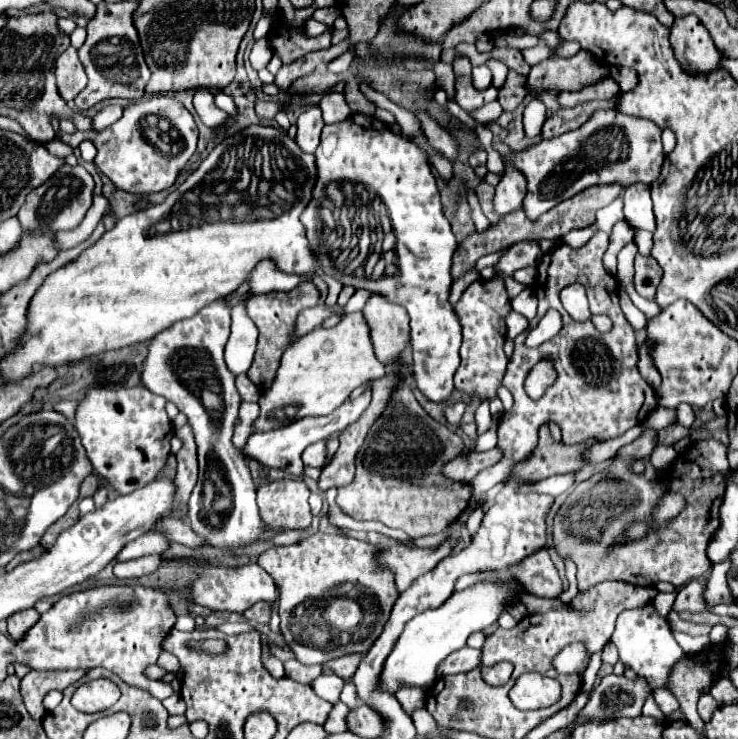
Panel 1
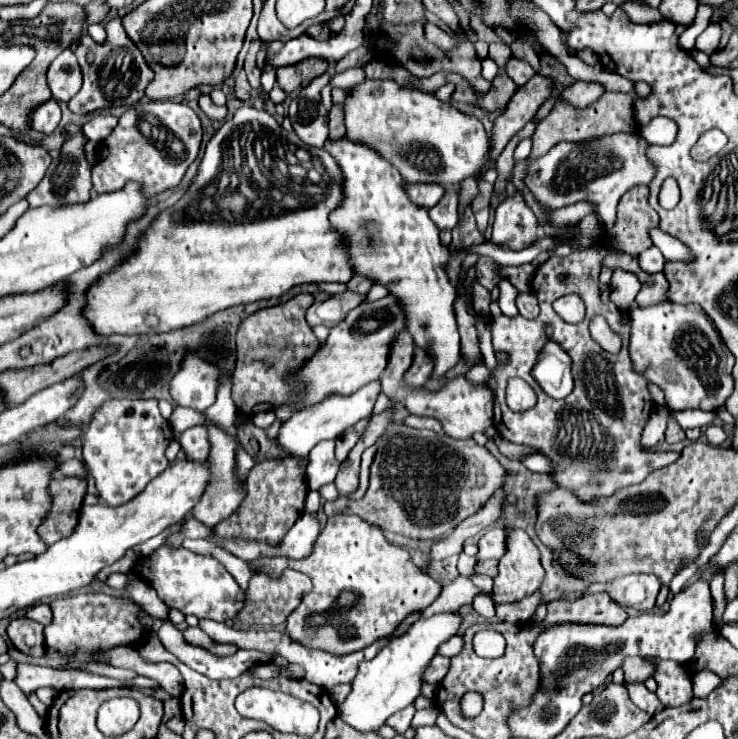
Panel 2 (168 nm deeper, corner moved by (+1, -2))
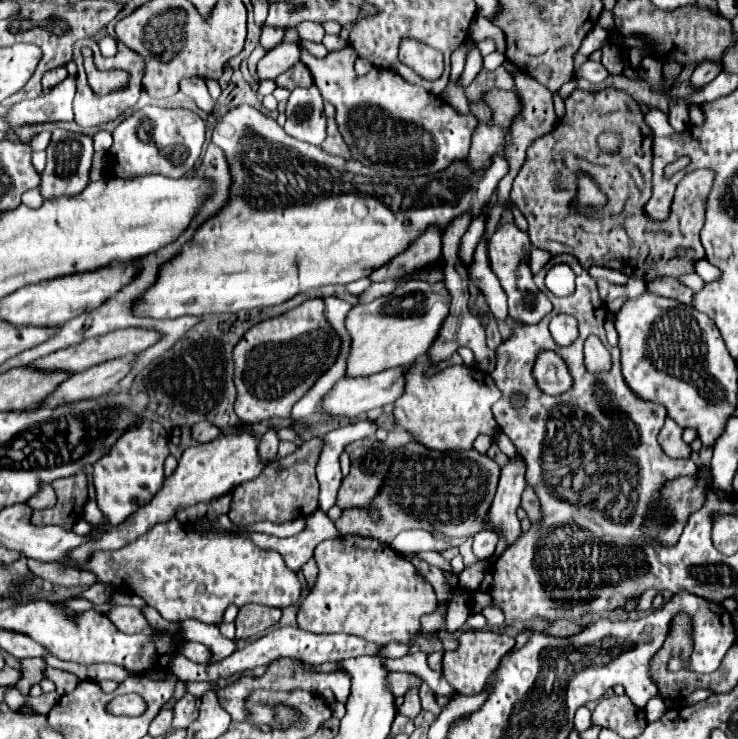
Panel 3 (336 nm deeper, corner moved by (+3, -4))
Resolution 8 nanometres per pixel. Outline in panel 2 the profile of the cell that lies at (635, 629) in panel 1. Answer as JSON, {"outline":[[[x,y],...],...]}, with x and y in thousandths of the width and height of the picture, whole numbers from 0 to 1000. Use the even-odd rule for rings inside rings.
{"outline":[[[886,892],[892,897],[892,908],[886,913],[892,924],[892,946],[900,957],[921,957],[932,951],[938,940],[938,922],[932,911],[916,897],[916,894],[897,894]]]}

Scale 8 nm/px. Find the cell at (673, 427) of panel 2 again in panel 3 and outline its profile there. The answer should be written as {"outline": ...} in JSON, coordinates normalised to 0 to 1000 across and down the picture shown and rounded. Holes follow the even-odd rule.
{"outline":[[[902,564],[902,572],[894,581],[892,594],[894,594],[894,605],[908,618],[935,618],[935,605],[932,605],[932,599],[924,597],[924,578],[911,572],[911,567]]]}

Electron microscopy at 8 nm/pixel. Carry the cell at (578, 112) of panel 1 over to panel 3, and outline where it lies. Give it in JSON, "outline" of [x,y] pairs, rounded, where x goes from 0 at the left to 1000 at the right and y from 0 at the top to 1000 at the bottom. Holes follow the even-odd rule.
{"outline":[[[778,120],[764,134],[764,156],[756,161],[748,180],[729,185],[718,194],[713,218],[705,229],[705,234],[696,242],[696,253],[691,261],[691,272],[710,288],[715,296],[715,318],[721,326],[721,334],[743,340],[748,348],[759,342],[778,345],[789,361],[799,359],[816,359],[827,364],[837,364],[851,375],[864,375],[870,380],[883,380],[889,375],[916,375],[921,369],[938,369],[938,353],[954,348],[954,337],[949,329],[949,310],[951,307],[897,307],[894,302],[881,302],[883,296],[870,283],[873,275],[881,269],[883,250],[881,250],[881,215],[883,215],[883,185],[878,183],[878,172],[870,161],[867,142],[843,123],[810,123],[797,126],[789,120]],[[818,177],[832,177],[840,185],[840,199],[832,204],[821,204],[821,223],[805,221],[797,212],[805,207],[816,207],[810,199],[810,183]],[[797,196],[797,212],[786,212],[778,207],[778,202]],[[789,229],[802,237],[802,242],[813,250],[813,256],[824,264],[824,277],[816,286],[791,286],[778,288],[772,280],[772,272],[780,261],[778,248],[778,231]]]}

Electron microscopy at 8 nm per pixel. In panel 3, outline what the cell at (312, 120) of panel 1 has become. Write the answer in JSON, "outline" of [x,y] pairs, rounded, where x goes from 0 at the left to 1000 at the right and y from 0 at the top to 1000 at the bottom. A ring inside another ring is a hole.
{"outline":[[[428,118],[398,120],[388,142],[385,177],[423,196],[434,196],[442,188],[442,158],[436,150],[436,129]]]}

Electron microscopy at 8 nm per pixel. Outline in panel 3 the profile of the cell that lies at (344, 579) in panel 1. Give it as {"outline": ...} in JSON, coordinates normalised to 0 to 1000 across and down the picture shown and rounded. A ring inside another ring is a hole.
{"outline":[[[474,727],[447,729],[428,740],[425,759],[434,770],[428,800],[412,808],[401,832],[404,848],[412,854],[488,859],[488,865],[499,865],[501,870],[523,873],[528,867],[556,865],[569,848],[569,835],[593,824],[593,811],[585,792],[572,783],[556,756],[542,751],[528,737],[518,737],[515,732],[509,732],[509,740],[482,740],[480,735],[474,735]]]}

